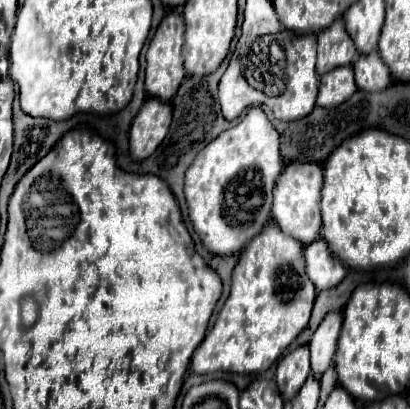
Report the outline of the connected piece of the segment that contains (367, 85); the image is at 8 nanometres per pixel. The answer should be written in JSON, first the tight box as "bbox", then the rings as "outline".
{"bbox":[354,52,392,92],"outline":[[[378,52],[360,56],[354,62],[354,74],[356,74],[356,86],[364,92],[380,92],[392,84],[390,70],[386,68],[386,64],[382,64]]]}

